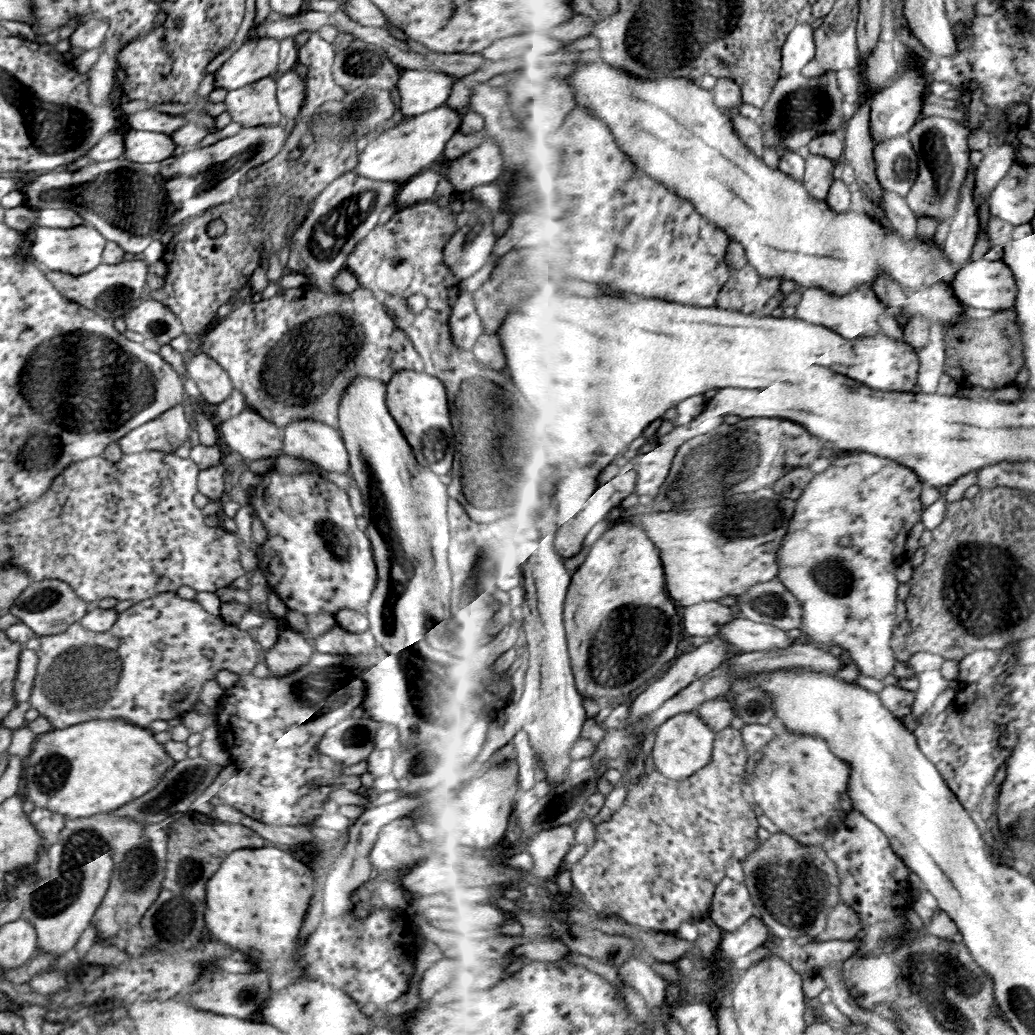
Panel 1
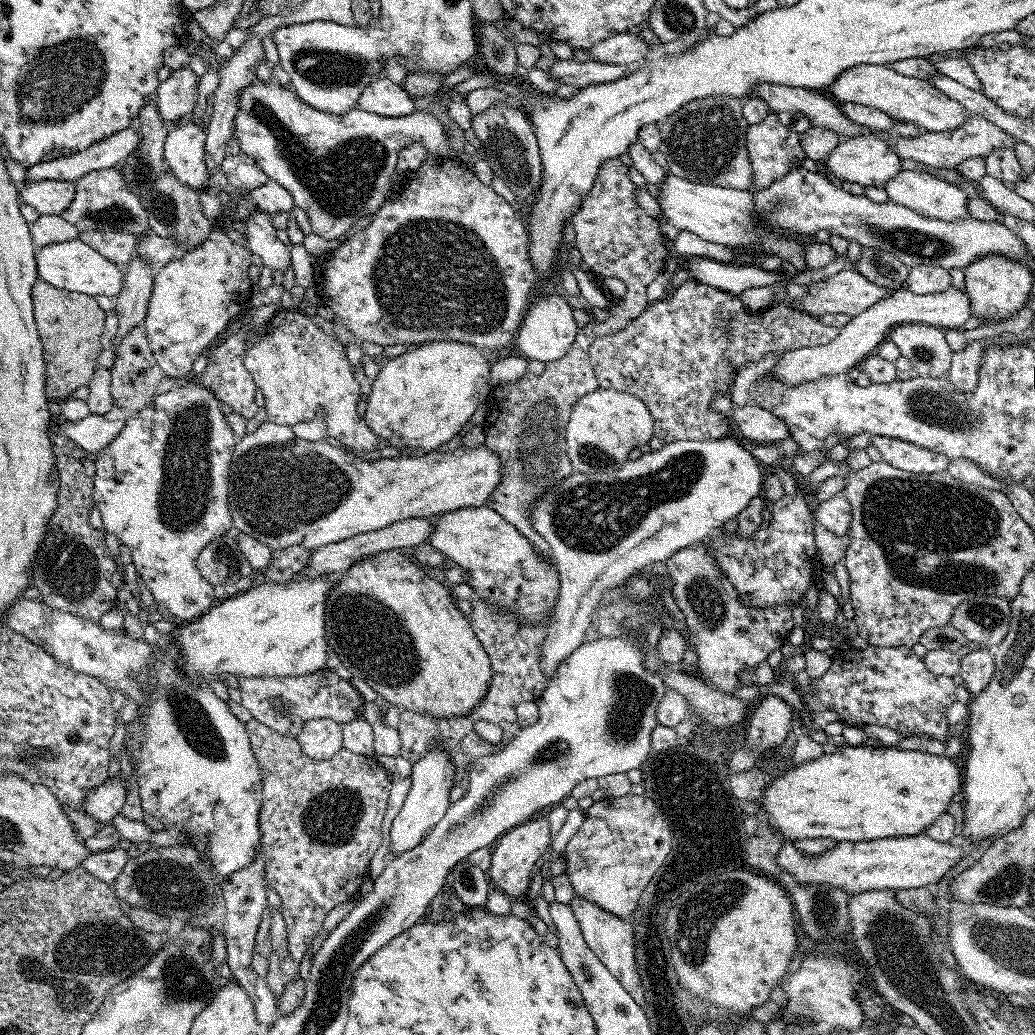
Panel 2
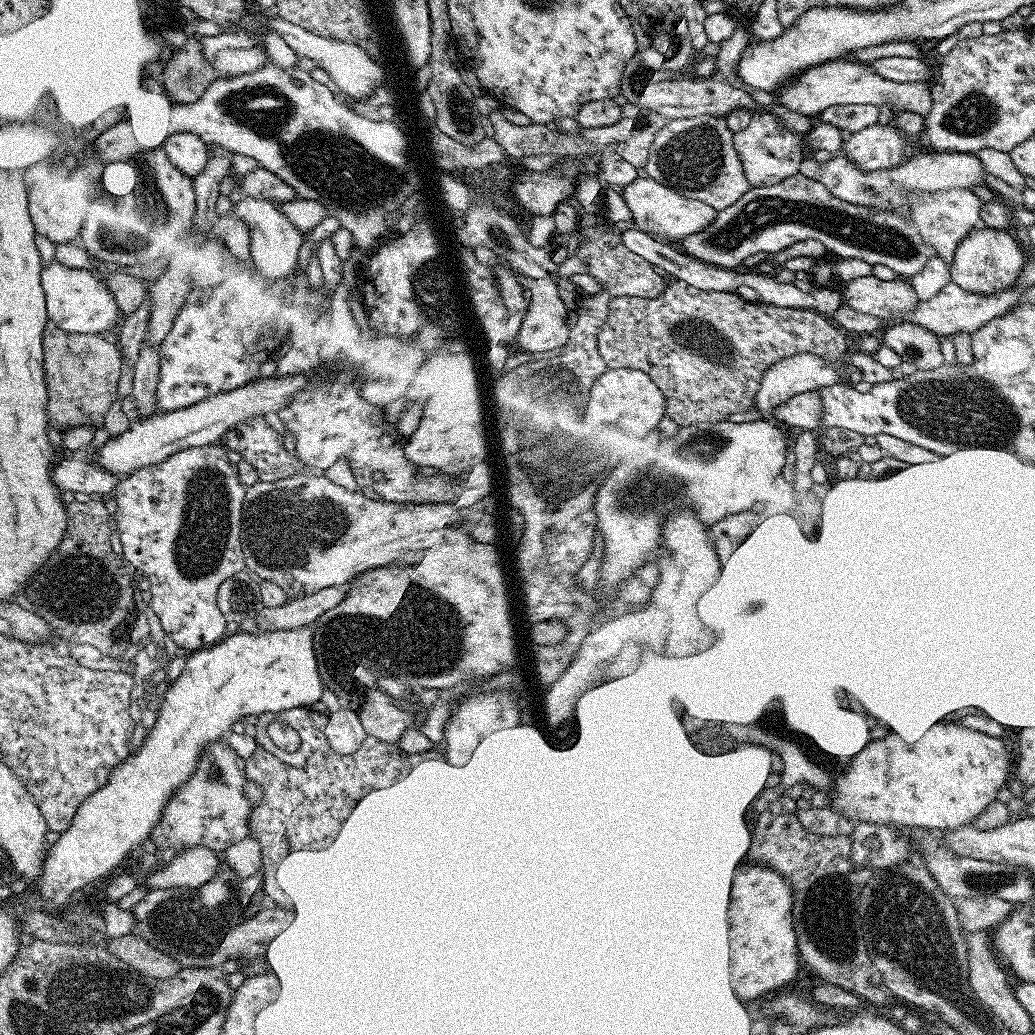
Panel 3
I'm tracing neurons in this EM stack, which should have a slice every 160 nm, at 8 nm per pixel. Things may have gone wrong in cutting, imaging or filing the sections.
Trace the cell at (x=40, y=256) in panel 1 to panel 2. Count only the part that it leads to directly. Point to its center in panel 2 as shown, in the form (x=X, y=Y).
(x=998, y=287)

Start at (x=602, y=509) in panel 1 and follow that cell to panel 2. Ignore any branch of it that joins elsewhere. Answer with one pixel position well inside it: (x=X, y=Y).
(x=505, y=568)

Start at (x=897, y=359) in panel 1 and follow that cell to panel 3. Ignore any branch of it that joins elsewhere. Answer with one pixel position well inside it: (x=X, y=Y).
(x=222, y=339)

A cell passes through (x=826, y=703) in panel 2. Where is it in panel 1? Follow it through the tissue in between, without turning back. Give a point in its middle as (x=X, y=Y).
(x=142, y=672)

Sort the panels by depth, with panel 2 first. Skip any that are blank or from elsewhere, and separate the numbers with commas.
2, 3, 1

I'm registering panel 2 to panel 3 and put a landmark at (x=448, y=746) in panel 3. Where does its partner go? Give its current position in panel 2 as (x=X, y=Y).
(x=417, y=756)

